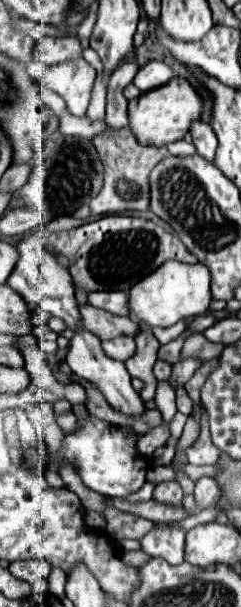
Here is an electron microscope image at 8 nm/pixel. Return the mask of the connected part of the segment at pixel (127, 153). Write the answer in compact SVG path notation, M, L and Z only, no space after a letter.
M106 129L92 139L92 145L104 165L104 187L88 205L92 215L146 211L150 207L150 171L158 165L158 161L162 161L162 157L168 155L168 149L142 145L130 129Z

